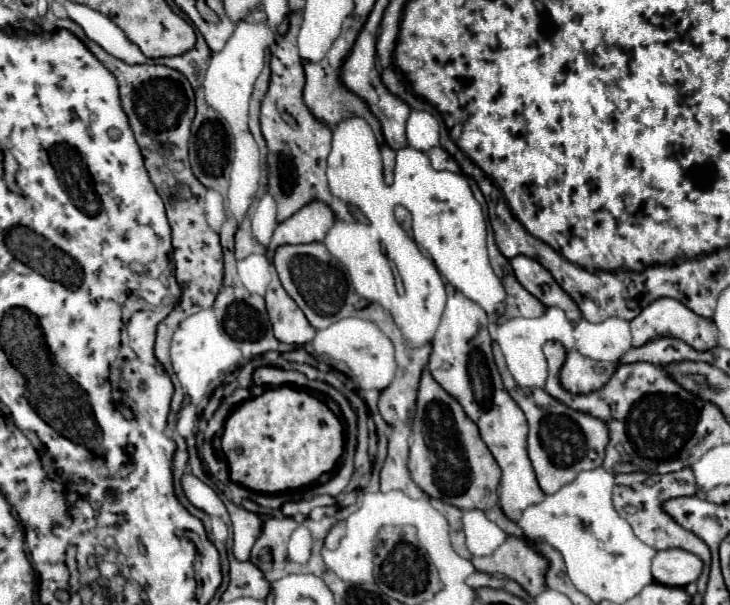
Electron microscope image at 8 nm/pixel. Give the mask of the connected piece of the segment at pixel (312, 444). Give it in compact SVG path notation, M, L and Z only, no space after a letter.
M280 386L248 398L226 420L222 434L222 452L228 462L230 478L236 484L264 494L276 494L314 482L332 470L342 454L342 424L304 390Z

